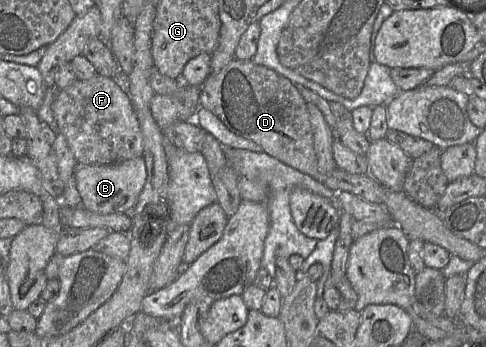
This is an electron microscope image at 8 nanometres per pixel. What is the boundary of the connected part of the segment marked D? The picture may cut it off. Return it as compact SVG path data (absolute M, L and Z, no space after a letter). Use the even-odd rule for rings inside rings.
M233 58L221 70L209 74L200 87L199 104L200 107L204 107L216 115L236 135L257 143L267 154L296 168L302 173L310 175L327 188L335 192L350 192L371 203L383 204L385 202L387 189L370 174L351 174L337 167L330 173L322 173L319 170L307 102L295 84L273 69L259 65L253 62L252 59L241 60Z

